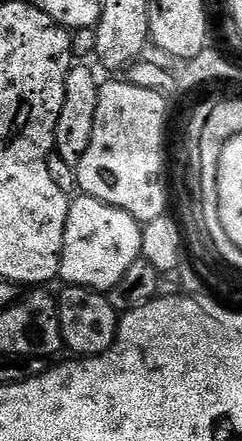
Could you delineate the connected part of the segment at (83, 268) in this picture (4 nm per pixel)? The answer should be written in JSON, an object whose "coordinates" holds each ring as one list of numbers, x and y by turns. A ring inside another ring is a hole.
{"coordinates":[[77,196,69,204,59,280,77,289,107,291,126,275,130,263,142,257,142,225,126,211,110,207,93,197]]}

